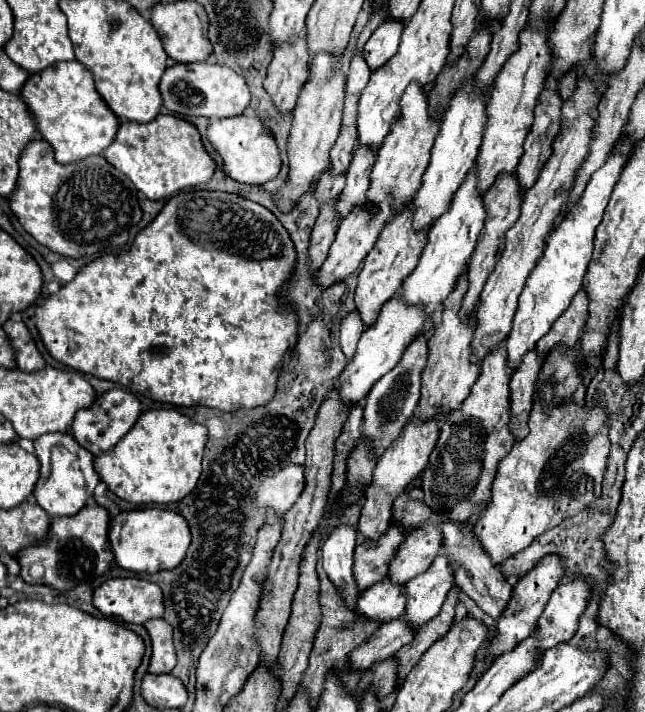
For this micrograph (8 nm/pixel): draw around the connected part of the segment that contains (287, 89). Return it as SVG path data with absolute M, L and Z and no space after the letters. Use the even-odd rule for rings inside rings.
M303 35L293 45L281 45L275 51L263 87L271 95L273 105L281 115L293 111L299 91L309 79L307 63L309 51Z

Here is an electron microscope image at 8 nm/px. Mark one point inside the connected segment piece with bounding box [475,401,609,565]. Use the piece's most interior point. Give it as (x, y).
(556, 471)

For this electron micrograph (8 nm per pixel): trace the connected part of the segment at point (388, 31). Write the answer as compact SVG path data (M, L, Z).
M393 19L385 21L379 29L373 31L369 41L363 45L363 57L371 71L383 67L397 53L401 31L403 31L403 23L397 23Z

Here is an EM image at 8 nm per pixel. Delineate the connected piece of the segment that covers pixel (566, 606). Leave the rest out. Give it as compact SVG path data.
M585 579L559 583L537 621L537 631L543 635L543 651L557 647L575 635L579 615L583 613L589 595L591 583Z

